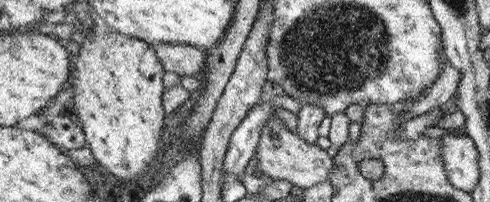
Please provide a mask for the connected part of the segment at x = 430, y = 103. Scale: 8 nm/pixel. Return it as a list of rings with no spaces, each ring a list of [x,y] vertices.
[[[450,64],[445,65],[442,73],[430,87],[429,93],[415,102],[410,110],[404,112],[400,116],[400,121],[404,123],[437,106],[446,107],[452,96],[457,92],[461,80],[462,72],[460,70]]]

